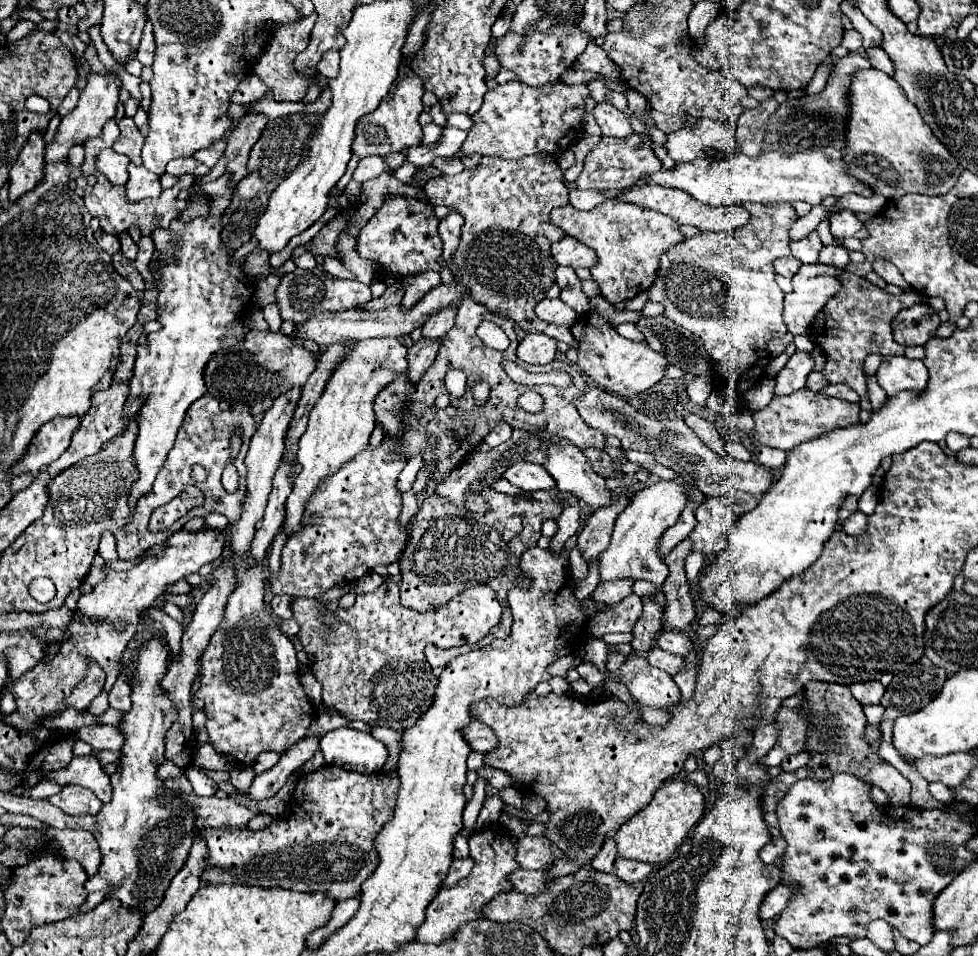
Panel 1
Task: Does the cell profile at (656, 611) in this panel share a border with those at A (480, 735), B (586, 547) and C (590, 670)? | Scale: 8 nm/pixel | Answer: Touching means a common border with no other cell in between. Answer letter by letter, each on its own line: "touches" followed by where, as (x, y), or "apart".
A: apart
B: apart
C: apart

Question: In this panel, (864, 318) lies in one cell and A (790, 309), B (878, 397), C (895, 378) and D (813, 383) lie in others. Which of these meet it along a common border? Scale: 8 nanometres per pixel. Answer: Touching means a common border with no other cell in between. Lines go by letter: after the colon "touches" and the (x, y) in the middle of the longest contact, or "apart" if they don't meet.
A: touches (834, 295)
B: touches (867, 393)
C: touches (891, 355)
D: touches (826, 377)

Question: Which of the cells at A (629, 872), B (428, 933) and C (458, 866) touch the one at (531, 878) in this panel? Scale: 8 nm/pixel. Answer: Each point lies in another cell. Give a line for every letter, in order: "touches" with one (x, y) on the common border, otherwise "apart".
A: apart
B: touches (510, 875)
C: apart

